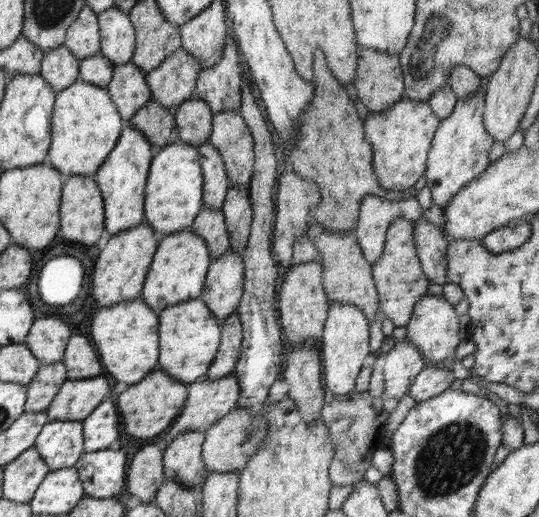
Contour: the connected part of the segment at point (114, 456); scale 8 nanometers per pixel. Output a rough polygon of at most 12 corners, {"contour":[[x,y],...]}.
{"contour":[[85,452],[74,465],[85,496],[115,498],[127,454]]}

